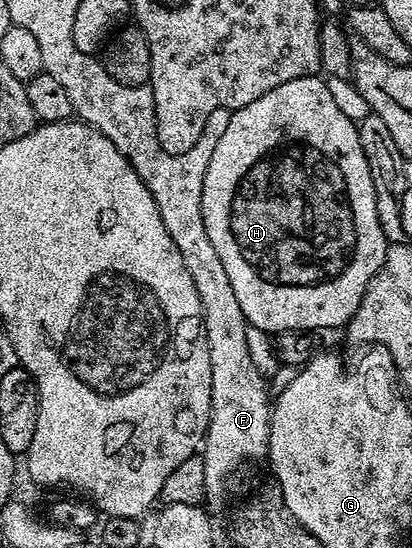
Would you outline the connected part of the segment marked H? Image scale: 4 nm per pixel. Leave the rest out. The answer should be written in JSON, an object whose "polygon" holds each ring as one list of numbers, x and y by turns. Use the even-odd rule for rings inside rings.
{"polygon":[[316,76,289,80,289,84,273,88,273,92,265,92,261,100,253,100,253,104,245,104,245,108,232,110,221,141,217,143,217,148,213,148,209,168,205,168,205,184,201,192,205,232,209,232,209,241,212,242,225,273,229,275,229,284,233,284,233,293,237,296,237,304,241,304,241,312,250,325,263,329,270,336,283,334,286,330,320,332,319,330,331,330,334,326,346,327,365,296,365,288,369,288,373,276,377,276,381,264,385,264,389,249,385,232,381,232,381,220,377,220,373,176,369,172,369,160,365,160,365,148,361,148,356,119,351,119,339,107,334,92,321,79,323,78]]}

